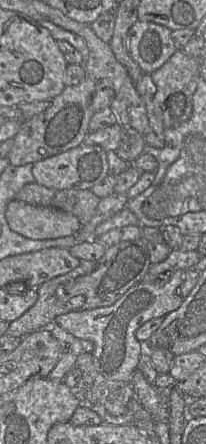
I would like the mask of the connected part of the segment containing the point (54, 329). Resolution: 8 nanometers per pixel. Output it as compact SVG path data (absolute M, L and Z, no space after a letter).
M52 323L50 326L42 328L50 330L50 333L60 342L61 356L49 375L54 381L63 381L65 375L72 368L77 358L84 353L91 353L94 345L91 341L80 339L68 331L64 330L59 325Z

